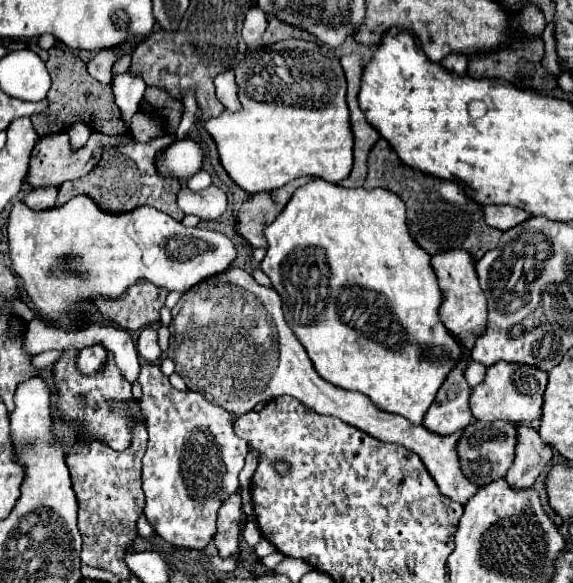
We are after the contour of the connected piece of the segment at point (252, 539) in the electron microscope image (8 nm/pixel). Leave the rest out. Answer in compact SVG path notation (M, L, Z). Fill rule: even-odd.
M247 522L245 530L243 530L243 538L247 540L249 546L255 546L263 536L261 536L261 532L259 532L259 528L257 528L255 522Z

